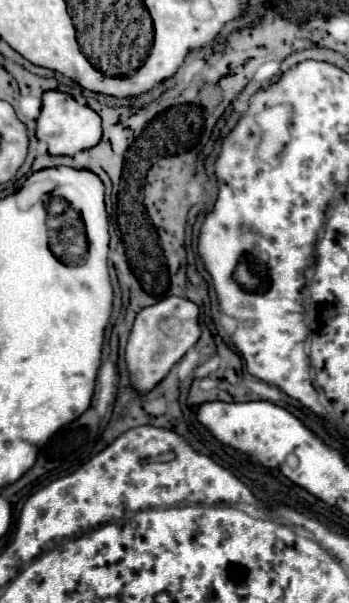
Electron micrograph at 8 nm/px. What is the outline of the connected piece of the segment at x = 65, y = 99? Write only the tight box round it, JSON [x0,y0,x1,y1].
[37,93,101,155]

